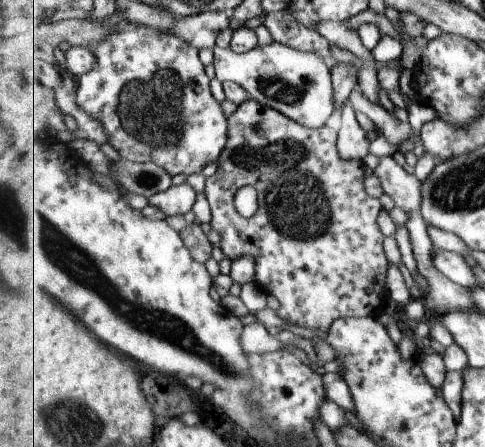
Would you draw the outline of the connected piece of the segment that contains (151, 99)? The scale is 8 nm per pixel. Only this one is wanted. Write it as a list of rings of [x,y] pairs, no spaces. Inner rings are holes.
[[[127,22],[123,29],[91,45],[90,49],[97,57],[97,65],[93,71],[77,78],[77,103],[105,127],[108,143],[120,157],[134,162],[153,162],[173,176],[200,174],[207,163],[219,161],[227,147],[228,118],[211,91],[211,79],[205,73],[197,47],[177,35]]]

